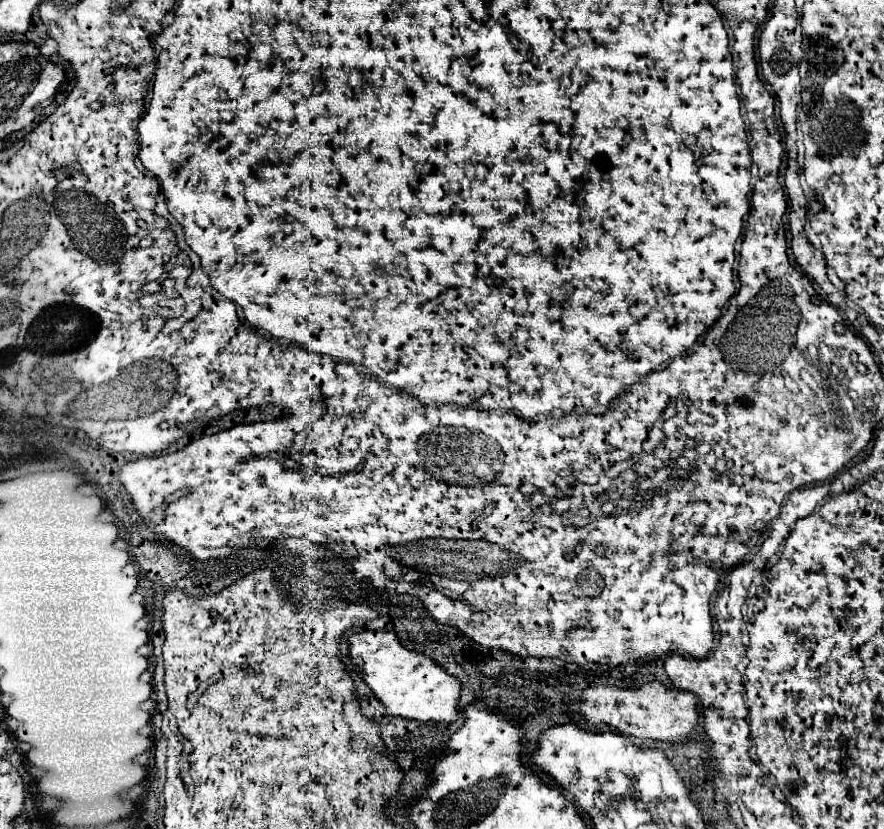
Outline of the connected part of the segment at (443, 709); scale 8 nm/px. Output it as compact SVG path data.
M364 631L350 637L350 657L356 663L356 669L360 671L362 679L370 685L374 695L384 703L388 715L400 715L416 721L436 721L436 723L452 723L460 717L460 693L462 693L462 681L456 675L450 675L444 671L442 665L438 665L434 659L426 657L424 653L406 649L394 631Z

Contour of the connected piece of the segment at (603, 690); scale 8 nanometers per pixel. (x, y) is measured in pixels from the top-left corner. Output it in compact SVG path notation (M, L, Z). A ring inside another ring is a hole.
M646 683L640 689L618 689L618 687L590 687L582 693L580 713L592 725L592 729L610 725L616 727L622 735L636 735L642 739L666 739L666 741L684 741L686 735L694 729L698 713L698 699L688 691L670 691L660 683Z

